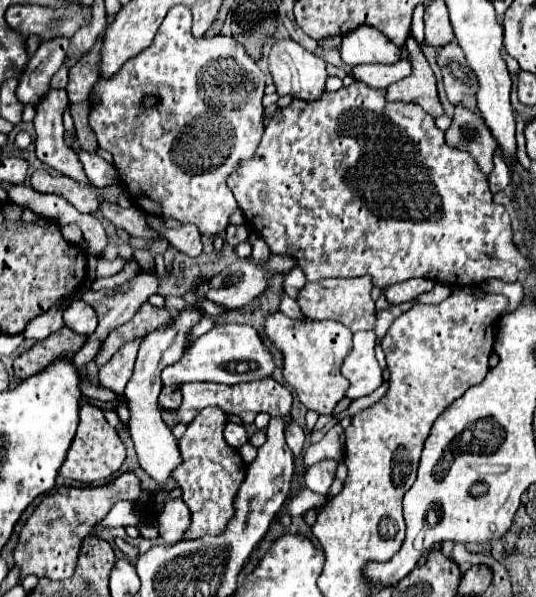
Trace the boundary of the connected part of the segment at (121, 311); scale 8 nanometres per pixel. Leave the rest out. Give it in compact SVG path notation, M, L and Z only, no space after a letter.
M136 275L136 277L132 277L130 281L126 281L124 285L114 287L114 289L100 289L100 291L88 289L88 291L82 295L82 299L84 299L84 303L88 303L90 307L94 307L94 311L98 313L98 327L96 327L96 331L88 337L88 341L70 357L70 361L72 361L78 369L84 367L86 363L94 361L94 357L96 357L100 345L104 343L104 339L108 337L108 333L114 331L116 327L124 325L124 323L138 311L138 307L140 307L142 303L146 303L146 299L148 299L150 295L156 293L156 289L158 289L158 279L152 277L152 275Z

